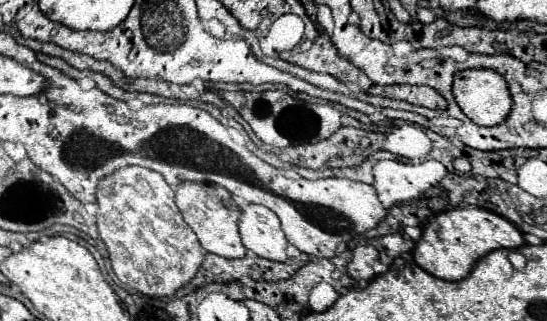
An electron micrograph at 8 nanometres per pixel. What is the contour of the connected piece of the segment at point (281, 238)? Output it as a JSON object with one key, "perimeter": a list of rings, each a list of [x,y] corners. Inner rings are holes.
{"perimeter":[[[241,205],[239,237],[245,249],[269,261],[287,261],[287,239],[281,231],[277,215],[265,205]]]}

